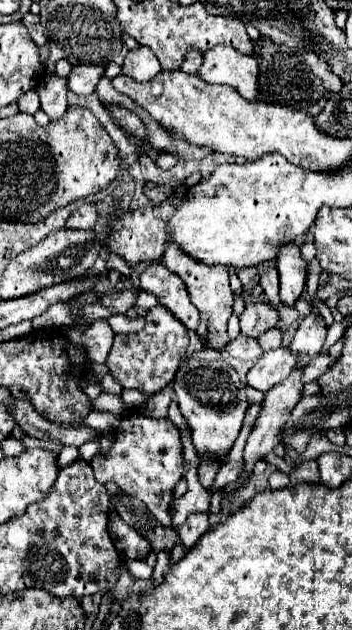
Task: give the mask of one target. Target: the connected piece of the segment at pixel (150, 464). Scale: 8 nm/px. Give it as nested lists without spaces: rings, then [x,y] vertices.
[[[139,411],[123,413],[109,453],[95,455],[89,465],[95,477],[101,477],[101,483],[113,481],[123,493],[141,499],[161,527],[171,527],[173,489],[183,477],[183,445],[179,431],[169,419],[157,421]]]

